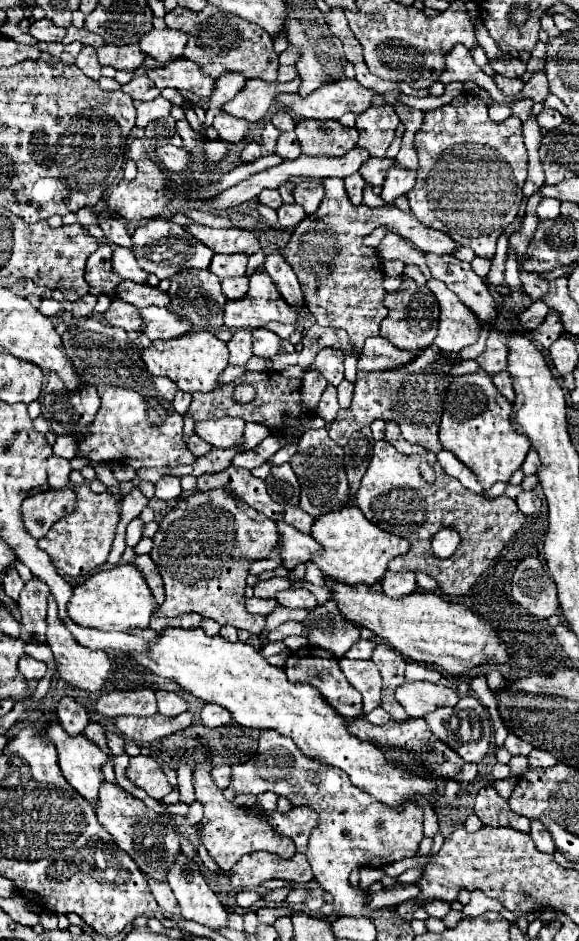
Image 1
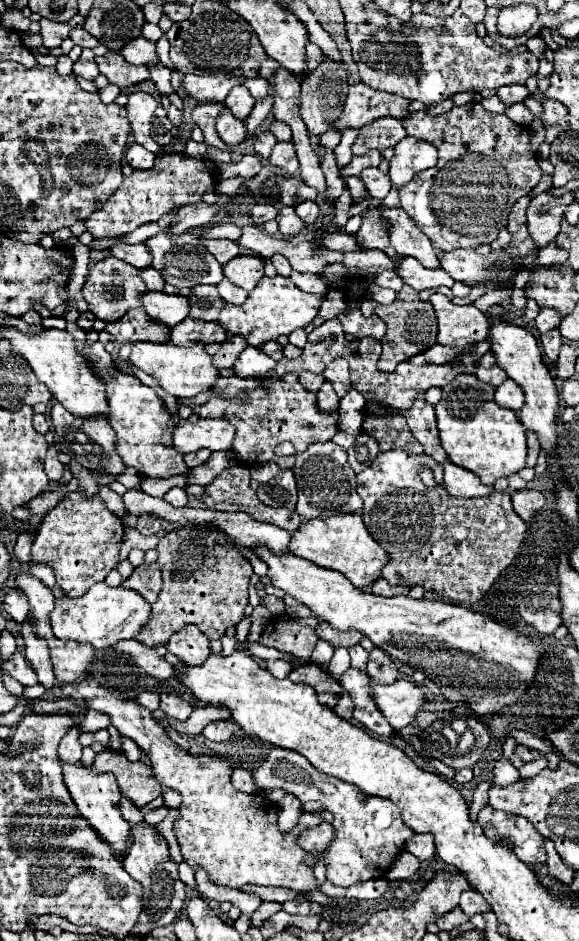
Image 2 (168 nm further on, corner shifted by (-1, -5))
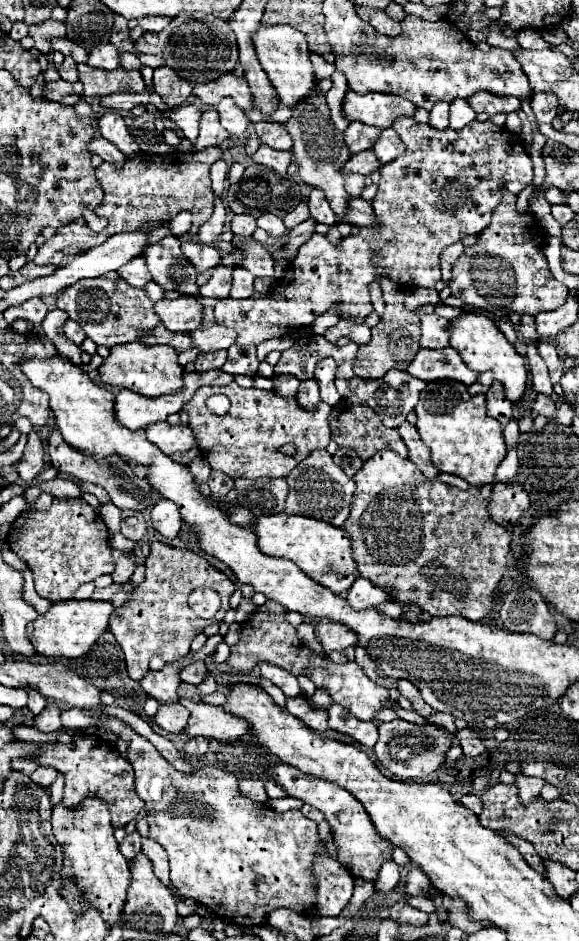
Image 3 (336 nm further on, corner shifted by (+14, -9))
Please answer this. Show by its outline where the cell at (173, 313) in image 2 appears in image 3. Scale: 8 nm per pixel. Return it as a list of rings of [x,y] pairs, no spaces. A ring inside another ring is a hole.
[[[180,296],[176,300],[162,298],[154,304],[154,312],[172,332],[188,332],[200,328],[202,304],[198,304],[192,296]]]

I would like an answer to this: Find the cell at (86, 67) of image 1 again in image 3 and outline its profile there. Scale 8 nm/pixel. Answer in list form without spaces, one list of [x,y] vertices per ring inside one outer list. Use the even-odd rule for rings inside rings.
[[[64,58],[64,64],[60,66],[60,76],[66,82],[76,82],[78,80],[78,70],[76,70],[76,62],[72,58]]]

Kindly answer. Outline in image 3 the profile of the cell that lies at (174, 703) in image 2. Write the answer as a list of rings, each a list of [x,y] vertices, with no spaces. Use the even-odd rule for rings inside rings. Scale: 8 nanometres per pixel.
[[[176,702],[176,704],[160,704],[154,724],[158,724],[166,732],[182,732],[188,722],[188,710]]]

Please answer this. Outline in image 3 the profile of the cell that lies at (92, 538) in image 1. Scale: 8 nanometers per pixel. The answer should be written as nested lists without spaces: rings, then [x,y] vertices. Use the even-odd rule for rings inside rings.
[[[54,498],[46,512],[22,512],[10,528],[8,544],[12,552],[28,562],[34,574],[36,592],[50,602],[70,600],[82,584],[92,582],[102,574],[112,574],[114,570],[114,558],[108,546],[108,528],[100,514],[82,498]]]

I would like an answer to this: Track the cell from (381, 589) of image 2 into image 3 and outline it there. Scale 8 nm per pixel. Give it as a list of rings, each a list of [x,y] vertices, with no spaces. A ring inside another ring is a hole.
[[[356,578],[352,588],[346,594],[346,600],[354,610],[364,610],[368,606],[378,606],[388,602],[388,594],[376,586],[372,586],[366,578]]]

